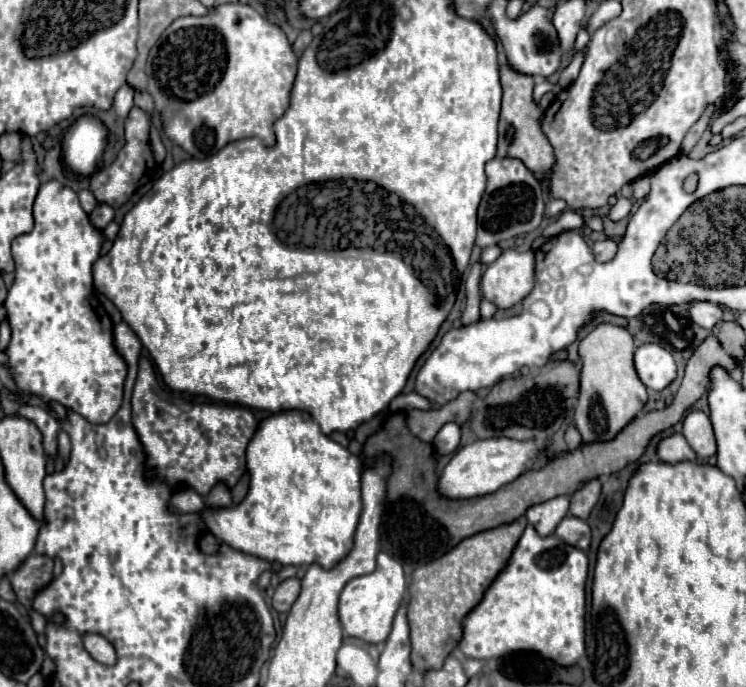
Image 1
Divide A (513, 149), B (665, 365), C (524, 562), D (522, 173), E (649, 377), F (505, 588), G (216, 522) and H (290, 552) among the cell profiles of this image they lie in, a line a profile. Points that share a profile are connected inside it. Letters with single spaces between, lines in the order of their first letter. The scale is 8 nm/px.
A
B E
C F
D
G H

